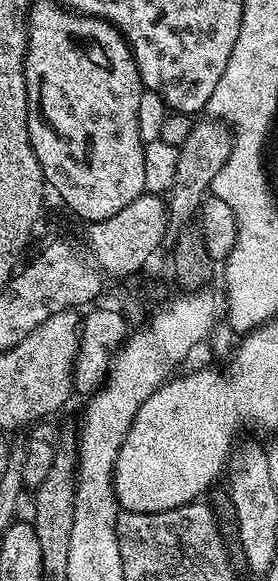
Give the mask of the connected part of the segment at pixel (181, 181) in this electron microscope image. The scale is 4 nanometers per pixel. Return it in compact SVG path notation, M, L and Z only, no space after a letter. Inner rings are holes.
M212 118L197 121L183 144L178 148L177 158L172 174L170 196L167 195L166 205L168 207L167 228L163 233L160 247L163 251L170 252L178 242L180 232L186 230L197 217L199 206L204 201L207 192L212 187L214 176L222 164L229 159L232 151L233 133L223 122Z

